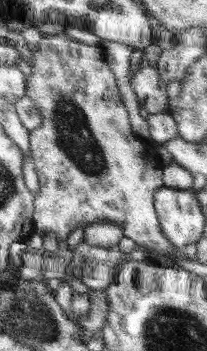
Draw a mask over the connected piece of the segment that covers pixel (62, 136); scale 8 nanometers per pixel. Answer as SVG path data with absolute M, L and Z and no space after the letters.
M65 32L61 34L44 34L41 42L38 44L38 48L33 50L32 57L32 73L26 79L26 95L30 96L34 103L39 107L40 113L43 115L43 122L39 128L33 129L29 133L30 151L33 157L33 164L35 164L35 171L39 176L39 192L34 196L34 212L33 212L33 224L35 226L35 232L37 235L43 237L46 236L45 232L53 232L57 241L65 241L70 232L73 232L77 228L85 228L91 224L101 223L114 223L121 227L123 235L131 240L135 241L137 245L142 245L148 250L157 252L159 255L168 256L175 253L175 246L163 236L161 226L159 226L159 220L156 216L154 208L154 195L159 190L159 184L163 181L163 168L159 168L159 164L149 163L147 156L149 150L147 150L147 140L139 138L129 124L129 115L118 89L116 83L116 76L112 73L109 65L105 62L104 52L101 46L87 45L73 39Z

